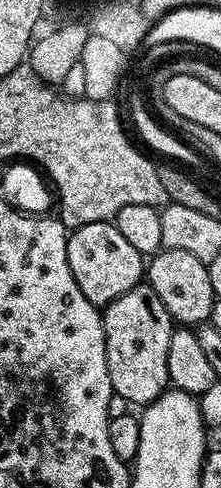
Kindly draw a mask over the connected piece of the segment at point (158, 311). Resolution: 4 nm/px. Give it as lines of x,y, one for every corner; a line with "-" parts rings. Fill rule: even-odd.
146,284
134,286
111,301
102,316
112,391
137,406
159,398
170,383
167,358
169,340
175,329
171,313
161,304
161,296

